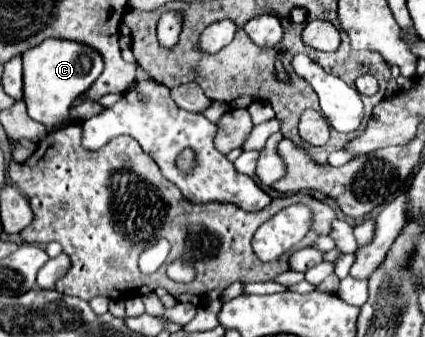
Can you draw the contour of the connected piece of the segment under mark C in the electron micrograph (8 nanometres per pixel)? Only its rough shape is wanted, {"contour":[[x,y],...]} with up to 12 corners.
{"contour":[[48,38],[22,56],[24,102],[48,132],[102,74],[94,48]]}

